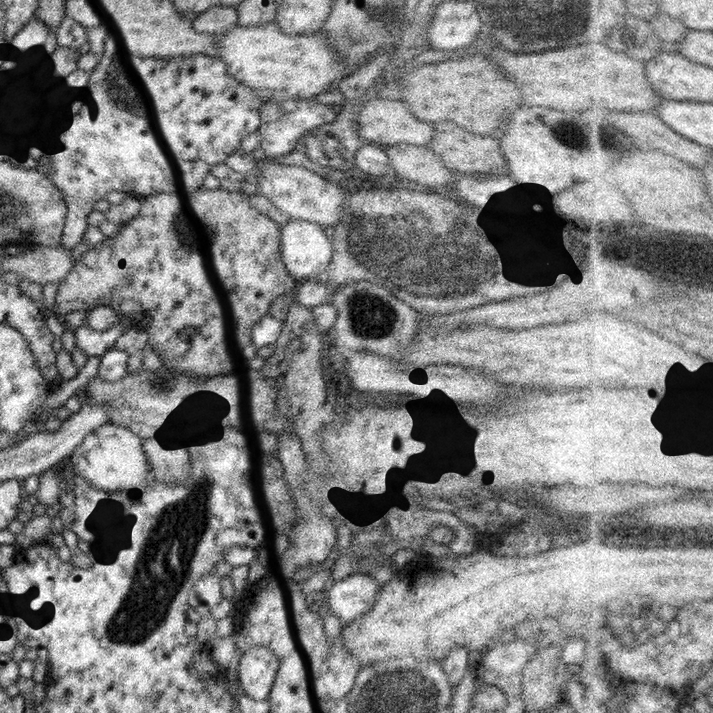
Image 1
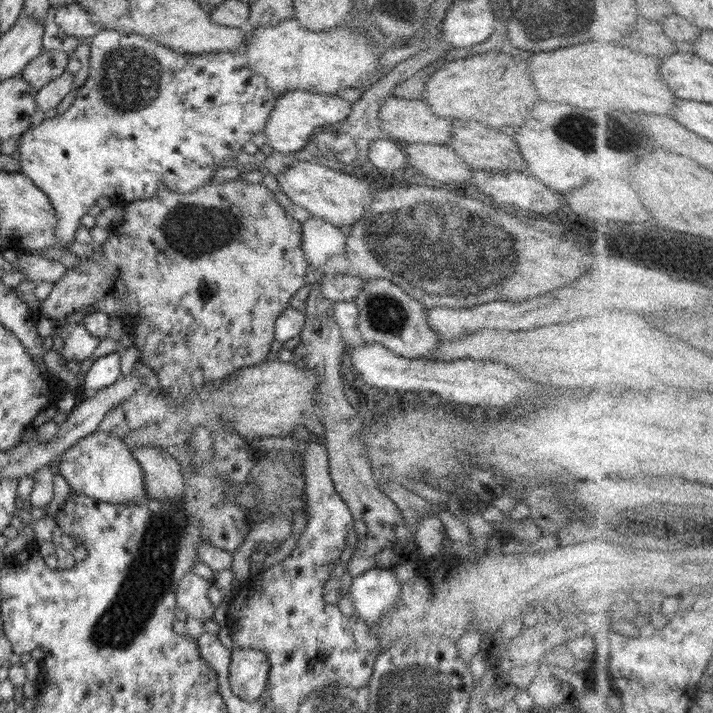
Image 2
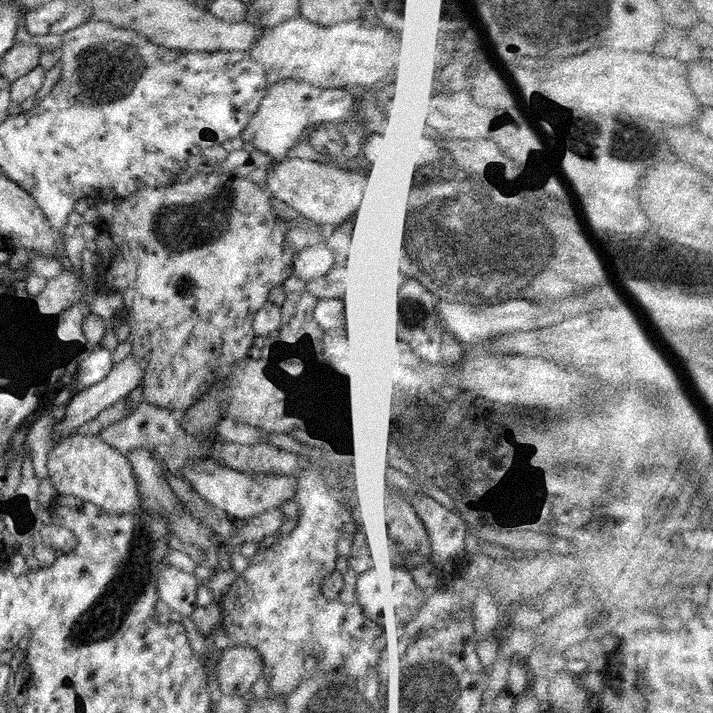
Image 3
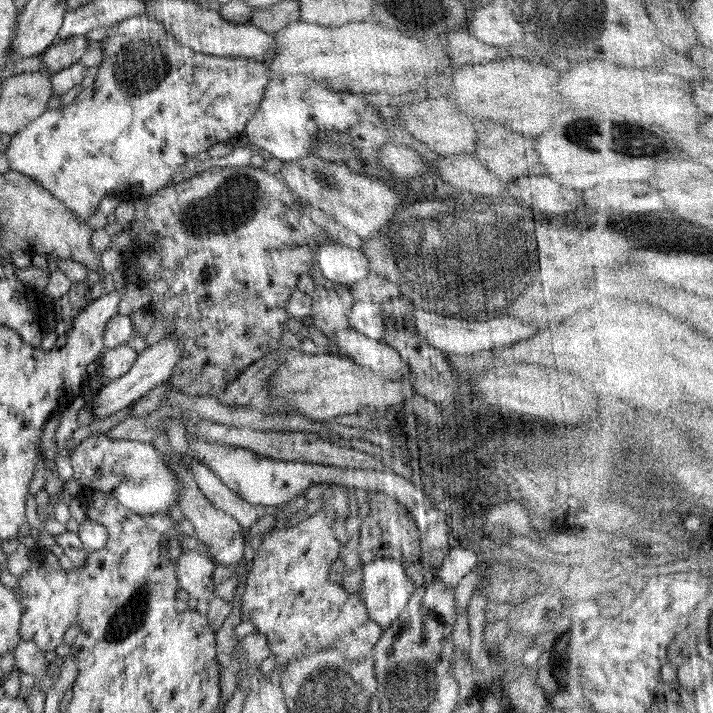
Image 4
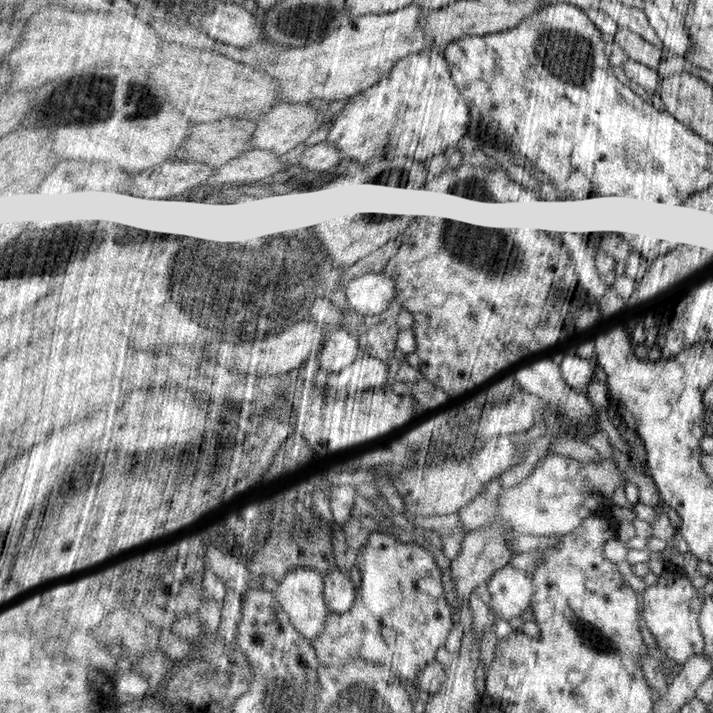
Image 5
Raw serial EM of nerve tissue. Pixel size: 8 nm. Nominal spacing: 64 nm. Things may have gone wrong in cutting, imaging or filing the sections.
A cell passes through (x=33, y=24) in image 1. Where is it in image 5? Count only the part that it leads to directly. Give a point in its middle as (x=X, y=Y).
(x=665, y=4)

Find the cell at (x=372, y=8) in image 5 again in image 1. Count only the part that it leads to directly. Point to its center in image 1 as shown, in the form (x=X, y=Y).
(x=304, y=3)

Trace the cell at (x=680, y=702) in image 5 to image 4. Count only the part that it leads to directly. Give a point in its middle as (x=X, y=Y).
(x=28, y=658)

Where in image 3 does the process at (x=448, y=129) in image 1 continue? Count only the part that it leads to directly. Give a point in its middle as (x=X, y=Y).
(x=527, y=141)

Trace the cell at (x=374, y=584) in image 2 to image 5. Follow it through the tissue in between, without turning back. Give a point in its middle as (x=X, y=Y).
(x=301, y=596)

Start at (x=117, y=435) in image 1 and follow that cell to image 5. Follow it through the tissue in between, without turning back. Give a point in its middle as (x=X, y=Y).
(x=562, y=491)

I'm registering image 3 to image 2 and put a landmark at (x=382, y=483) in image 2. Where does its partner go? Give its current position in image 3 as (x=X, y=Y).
(x=397, y=481)

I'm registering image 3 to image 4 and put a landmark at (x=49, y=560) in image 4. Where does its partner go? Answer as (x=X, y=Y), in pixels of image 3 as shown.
(x=16, y=562)

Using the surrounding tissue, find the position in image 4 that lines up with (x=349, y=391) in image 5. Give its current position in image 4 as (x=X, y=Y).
(x=365, y=358)

